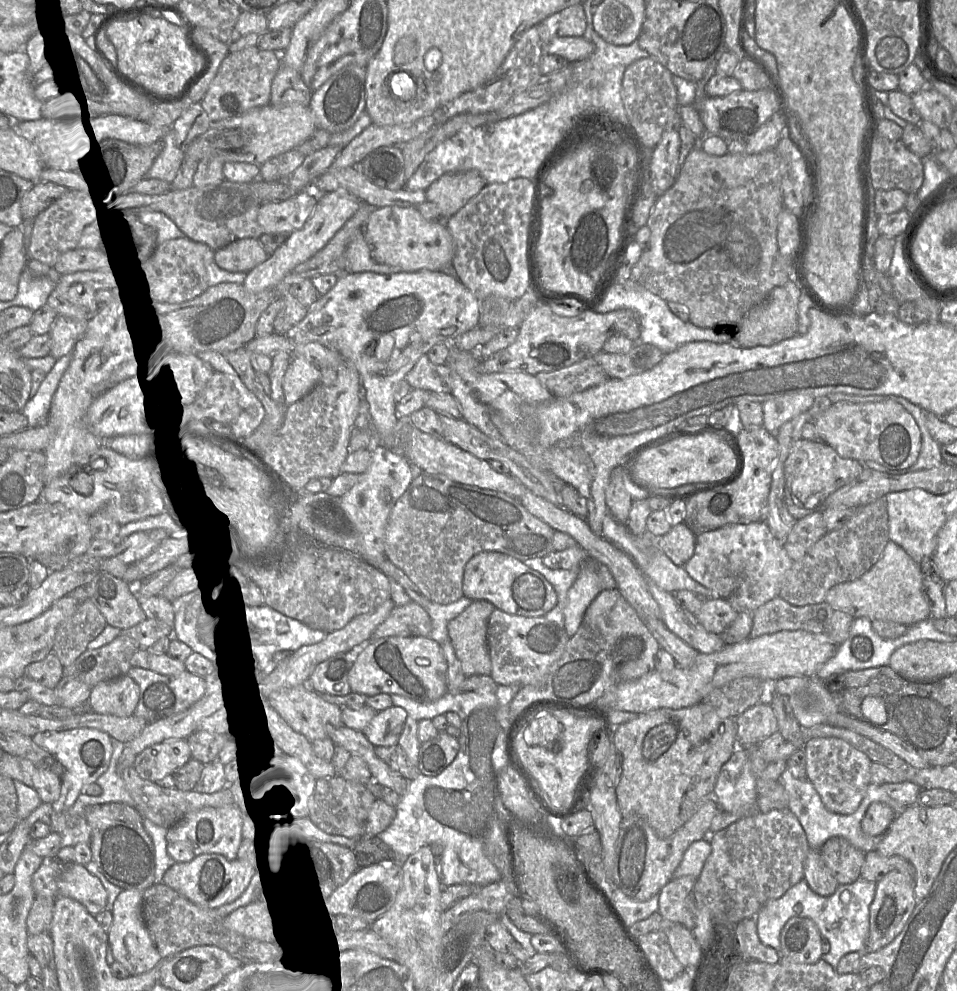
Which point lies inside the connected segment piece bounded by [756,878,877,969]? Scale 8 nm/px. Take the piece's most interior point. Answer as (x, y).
(843, 918)

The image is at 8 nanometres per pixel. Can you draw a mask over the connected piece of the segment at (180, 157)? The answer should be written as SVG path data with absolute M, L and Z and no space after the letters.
M173 129L162 140L165 148L155 160L146 178L159 179L172 184L184 160L184 149L177 143Z

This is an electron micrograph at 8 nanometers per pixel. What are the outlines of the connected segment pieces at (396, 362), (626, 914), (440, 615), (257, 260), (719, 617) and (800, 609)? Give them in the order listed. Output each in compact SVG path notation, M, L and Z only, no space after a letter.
M419 270L382 274L356 272L337 274L336 284L308 308L308 312L287 335L301 348L310 342L318 342L337 350L360 375L361 399L368 405L372 427L390 450L399 448L398 419L395 408L396 392L400 381L418 360L437 343L452 343L454 339L479 324L479 299L457 278L441 271Z
M616 886L612 892L611 902L616 909L619 921L626 928L648 918L659 910L659 894L654 895L647 901L639 902L627 897Z
M462 596L459 600L447 605L429 603L427 607L424 608L432 620L432 630L429 638L439 644L449 641L447 631L449 621L462 613L472 602L472 599Z
M244 238L216 250L214 259L223 270L248 273L268 257L258 239Z
M707 599L701 609L695 614L699 623L715 634L723 632L739 615L725 599Z
M776 597L753 612L753 626L749 637L756 638L781 631L803 630L824 635L832 644L839 646L848 638L854 620L855 618L851 615L834 609L826 602L794 606L780 597Z

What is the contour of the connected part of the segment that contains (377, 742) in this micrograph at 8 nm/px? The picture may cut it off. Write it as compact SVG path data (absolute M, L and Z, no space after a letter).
M397 706L378 711L363 730L363 734L375 747L397 745L407 717L407 712Z

